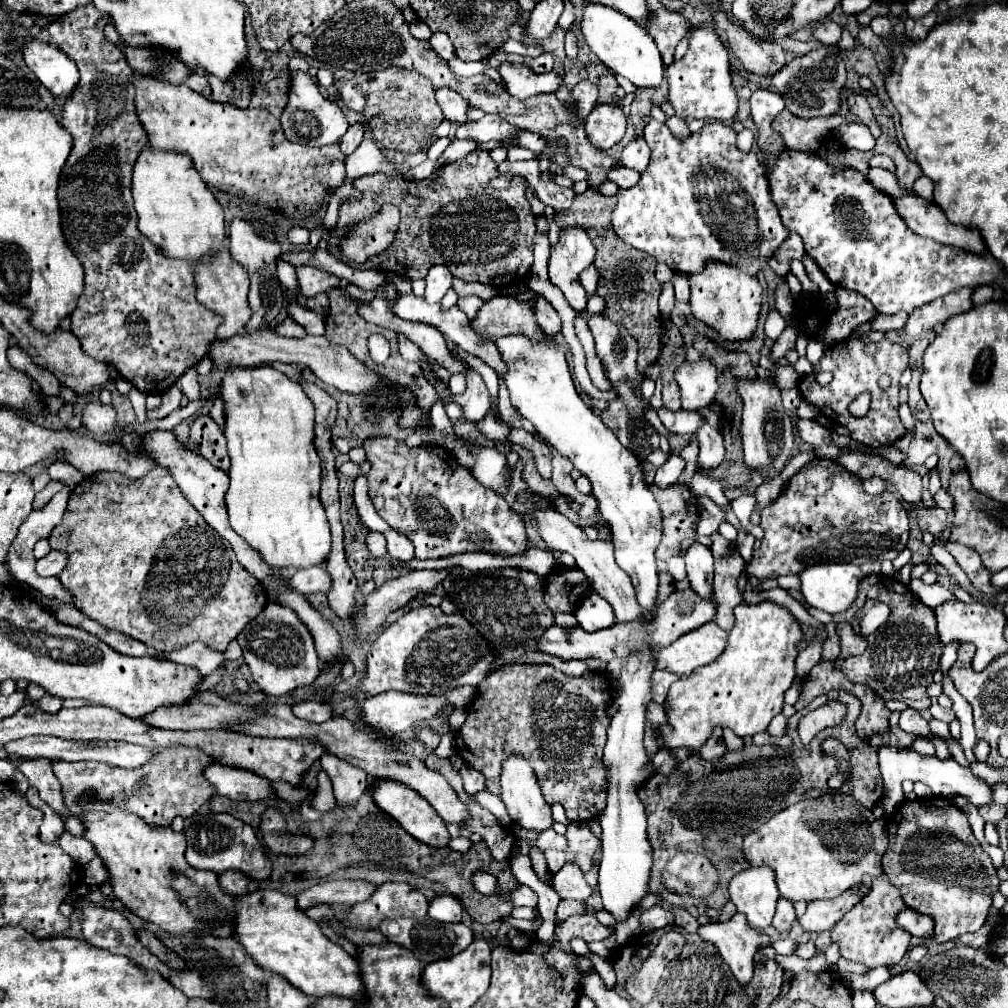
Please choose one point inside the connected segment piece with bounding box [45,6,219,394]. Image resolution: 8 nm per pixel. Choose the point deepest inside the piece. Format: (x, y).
(138, 312)

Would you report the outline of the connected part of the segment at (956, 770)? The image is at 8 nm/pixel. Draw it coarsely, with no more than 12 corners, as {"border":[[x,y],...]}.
{"border":[[881,746],[885,816],[904,802],[903,780],[939,798],[993,804],[993,786],[953,758]]}

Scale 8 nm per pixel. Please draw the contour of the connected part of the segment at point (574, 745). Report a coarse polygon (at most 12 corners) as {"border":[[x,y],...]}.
{"border":[[549,664],[479,684],[457,750],[499,796],[523,754],[571,822],[603,812],[611,686]]}

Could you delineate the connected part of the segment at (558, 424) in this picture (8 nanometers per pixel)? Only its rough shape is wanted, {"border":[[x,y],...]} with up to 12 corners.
{"border":[[553,336],[497,338],[513,408],[591,480],[647,612],[659,504]]}

